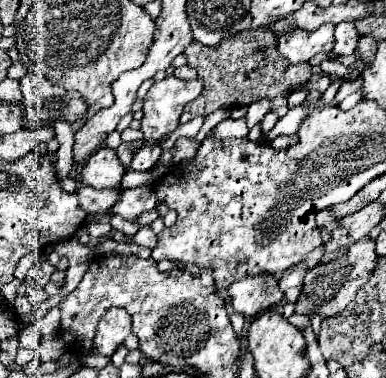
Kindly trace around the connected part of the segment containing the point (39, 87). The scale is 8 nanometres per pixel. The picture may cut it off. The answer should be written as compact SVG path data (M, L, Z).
M26 72L20 80L20 88L24 94L22 112L30 128L40 128L56 116L72 122L83 118L87 112L88 105L78 94L68 94L52 86L46 78L36 78L36 74Z

